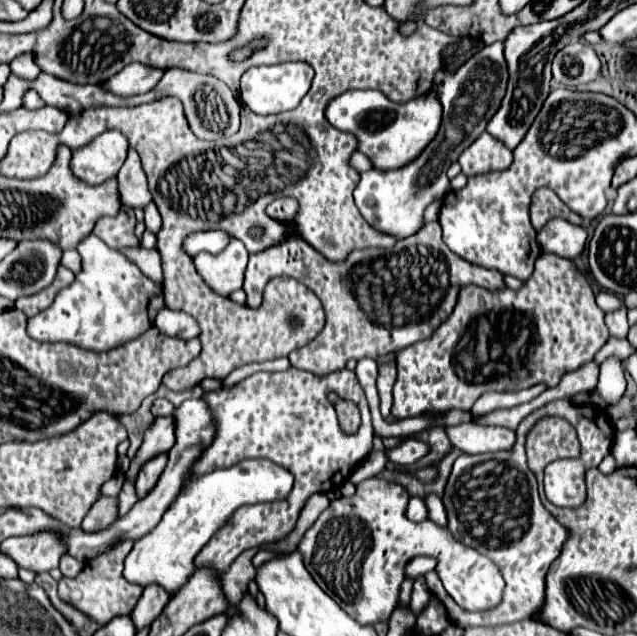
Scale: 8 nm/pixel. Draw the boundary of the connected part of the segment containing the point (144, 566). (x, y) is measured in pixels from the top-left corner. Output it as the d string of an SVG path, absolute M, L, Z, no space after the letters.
M242 459L232 467L194 477L166 509L162 521L134 543L124 561L124 577L142 587L156 583L168 593L176 593L194 573L194 557L230 521L238 507L280 501L288 497L292 483L292 473L270 459Z

